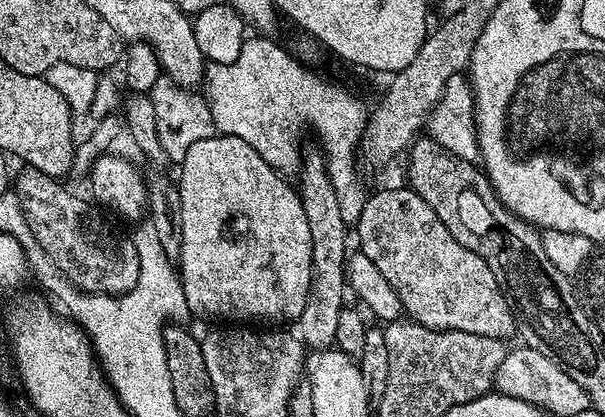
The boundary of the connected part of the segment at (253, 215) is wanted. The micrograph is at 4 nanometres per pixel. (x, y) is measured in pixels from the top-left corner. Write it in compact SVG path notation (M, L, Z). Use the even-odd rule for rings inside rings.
M215 133L214 137L199 140L188 149L187 155L181 158L182 171L176 177L176 185L180 196L180 213L183 221L183 248L176 261L180 271L184 300L191 315L199 314L202 318L223 318L226 324L282 324L278 322L293 323L304 312L304 300L310 295L310 277L312 276L312 260L315 251L312 248L312 232L308 228L308 218L304 216L304 206L299 191L294 190L285 182L283 175L273 170L252 148L252 144L244 144L236 136Z

